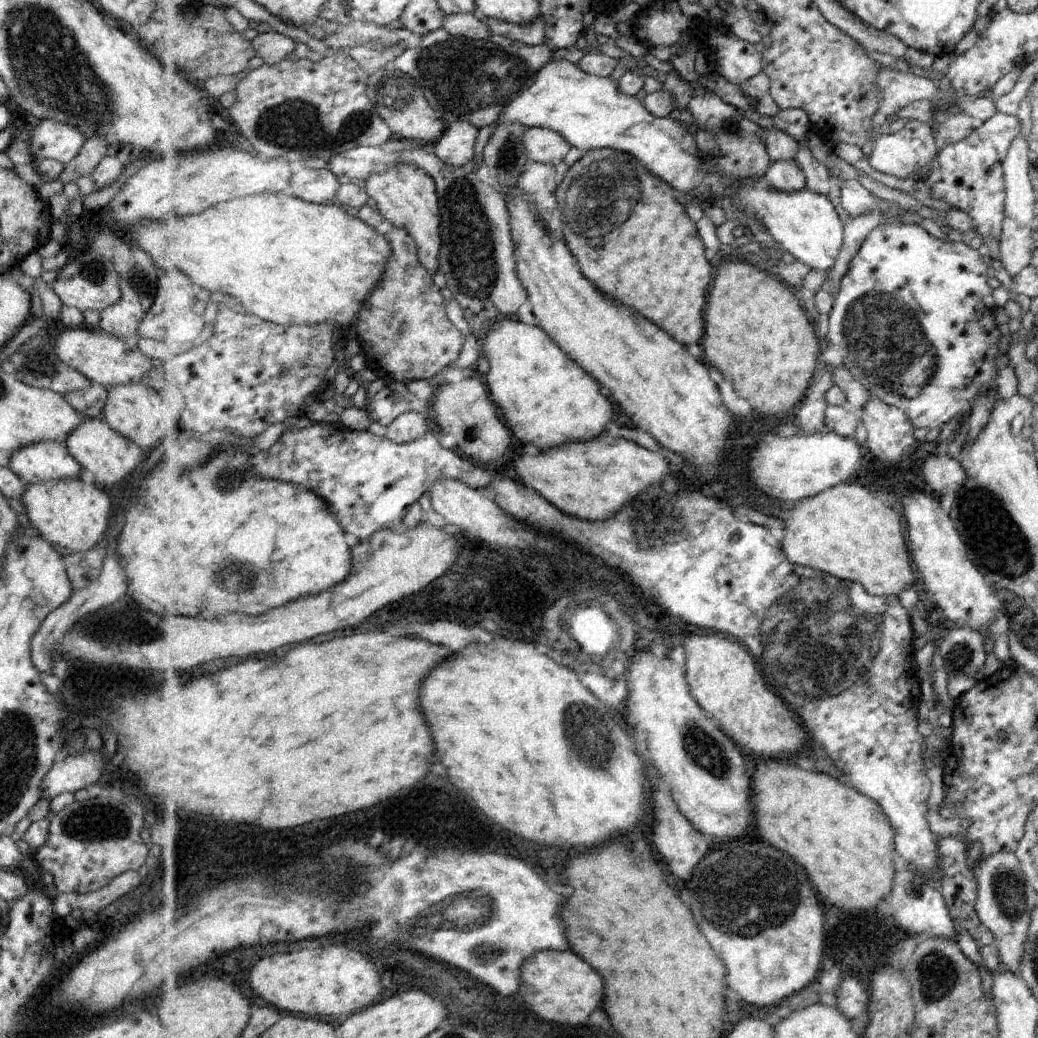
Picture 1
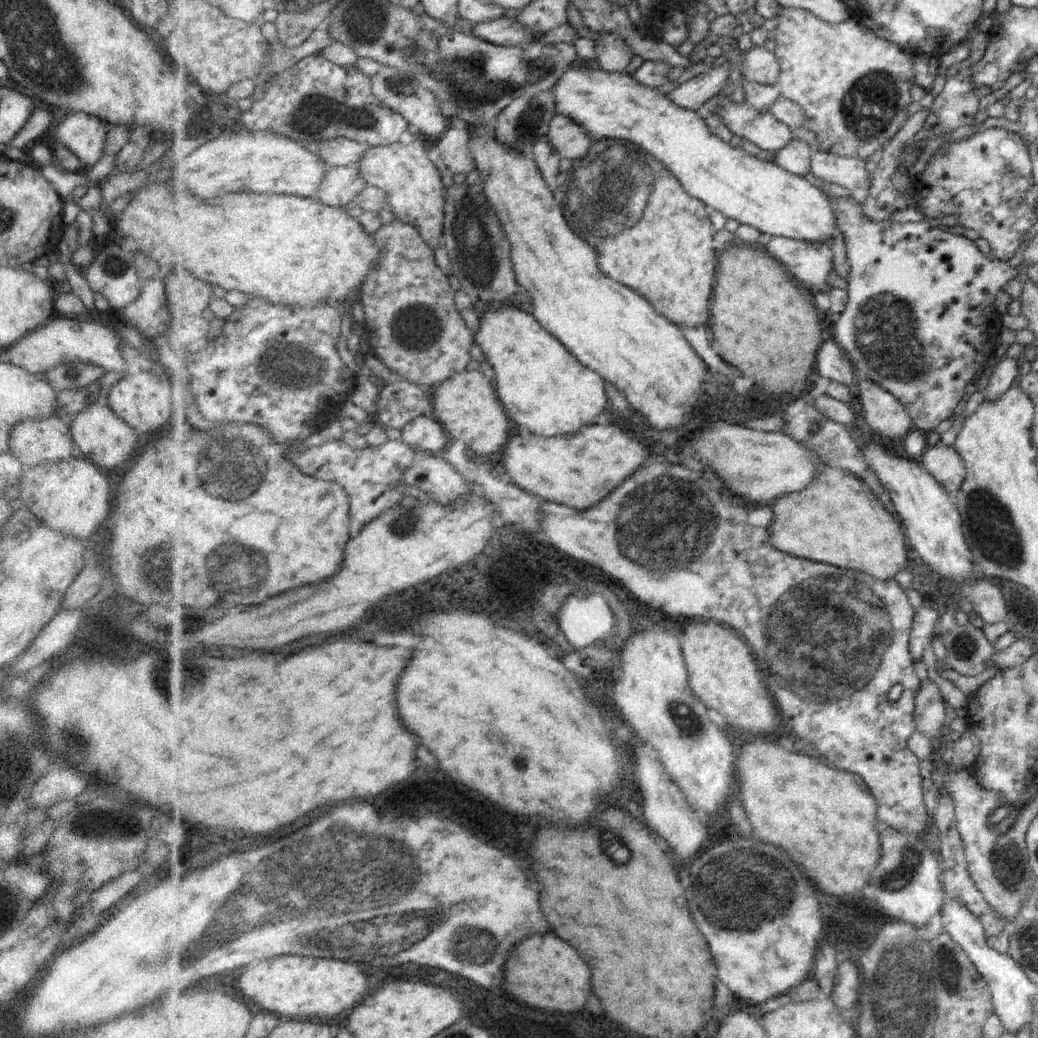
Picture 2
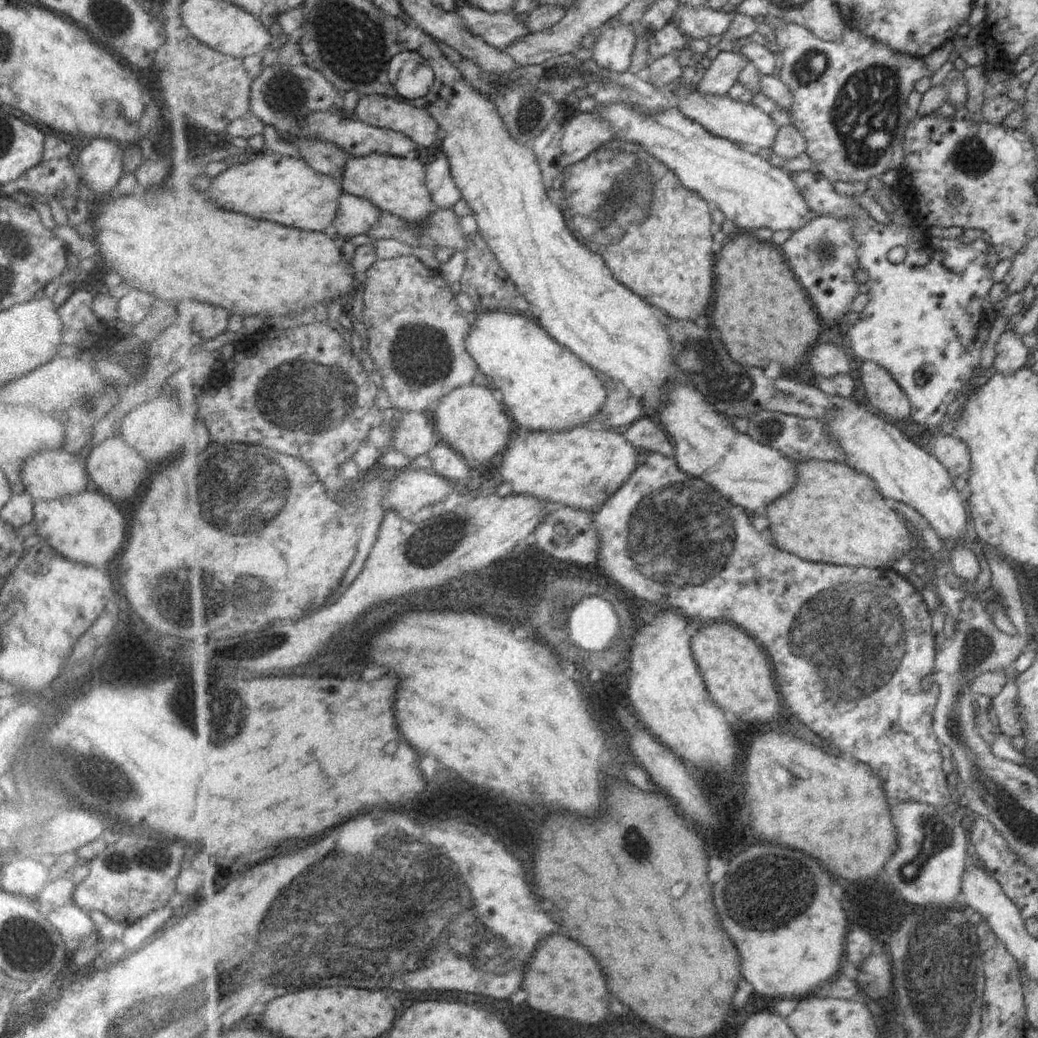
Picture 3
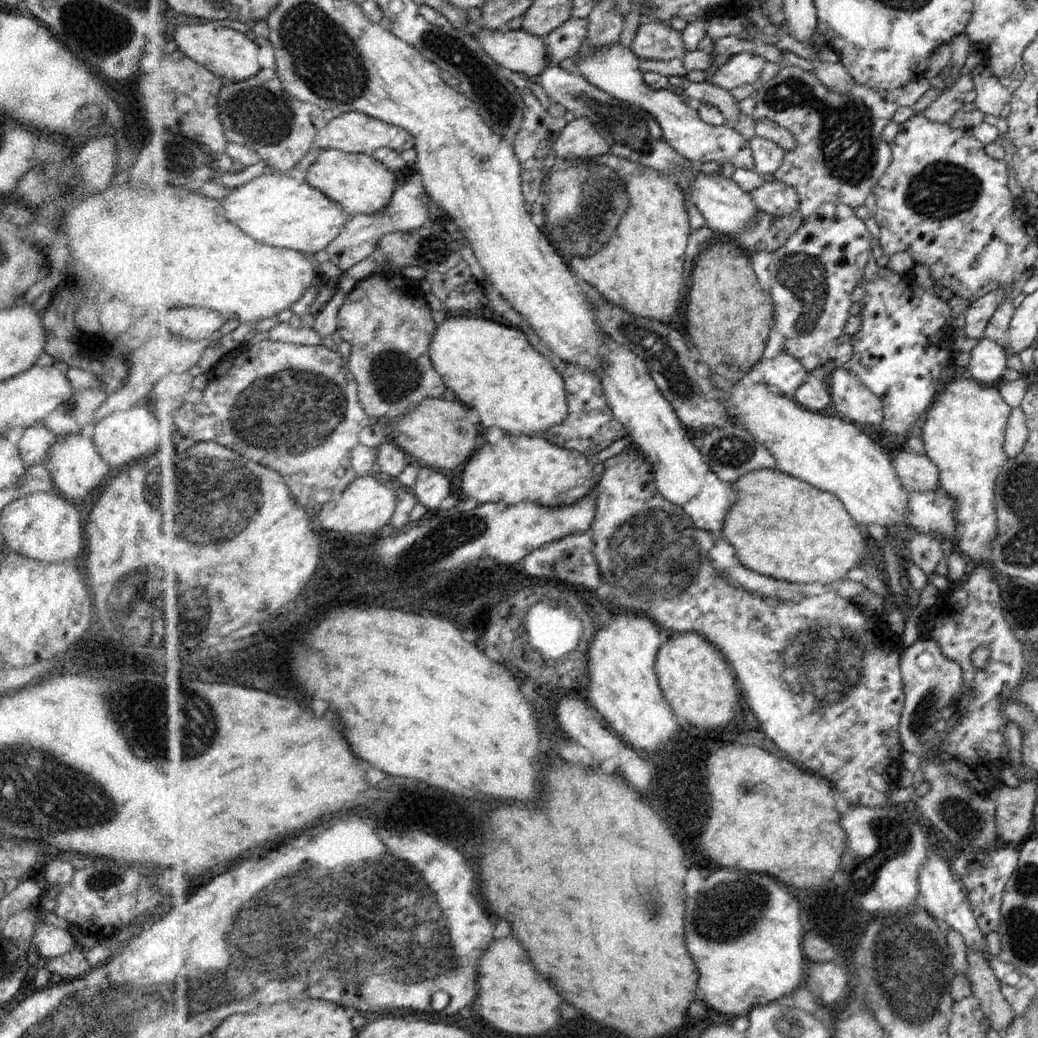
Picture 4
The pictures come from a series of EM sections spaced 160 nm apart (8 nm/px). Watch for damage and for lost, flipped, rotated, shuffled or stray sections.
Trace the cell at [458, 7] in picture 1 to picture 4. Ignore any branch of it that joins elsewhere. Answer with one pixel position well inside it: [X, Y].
[520, 50]

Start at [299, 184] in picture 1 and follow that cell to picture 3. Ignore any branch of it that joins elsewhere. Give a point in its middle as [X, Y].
[357, 217]

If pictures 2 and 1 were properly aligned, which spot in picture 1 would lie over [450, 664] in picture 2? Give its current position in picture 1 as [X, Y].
[443, 666]

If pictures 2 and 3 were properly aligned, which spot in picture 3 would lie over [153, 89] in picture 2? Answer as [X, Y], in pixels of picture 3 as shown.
[150, 123]

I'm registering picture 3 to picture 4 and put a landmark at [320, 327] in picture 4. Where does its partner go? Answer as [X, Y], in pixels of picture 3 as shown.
[341, 311]

